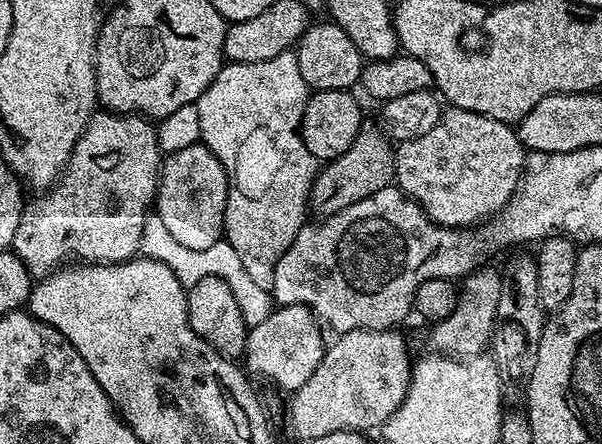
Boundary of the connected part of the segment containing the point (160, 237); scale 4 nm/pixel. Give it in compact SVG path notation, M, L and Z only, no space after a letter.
M151 214L146 217L144 222L144 234L140 234L138 250L147 260L164 262L164 266L168 266L168 270L172 270L172 274L176 274L182 287L187 290L196 286L202 278L211 276L223 279L231 287L232 294L236 296L236 302L243 311L247 329L260 326L260 322L264 322L276 307L271 293L248 275L248 270L244 270L244 262L240 262L240 254L236 254L236 250L232 250L232 246L225 238L212 242L212 246L207 248L192 250L192 246L180 246L180 242L176 242L176 238L172 238L172 234L168 234L168 228L164 226L164 222L160 222L158 215Z

